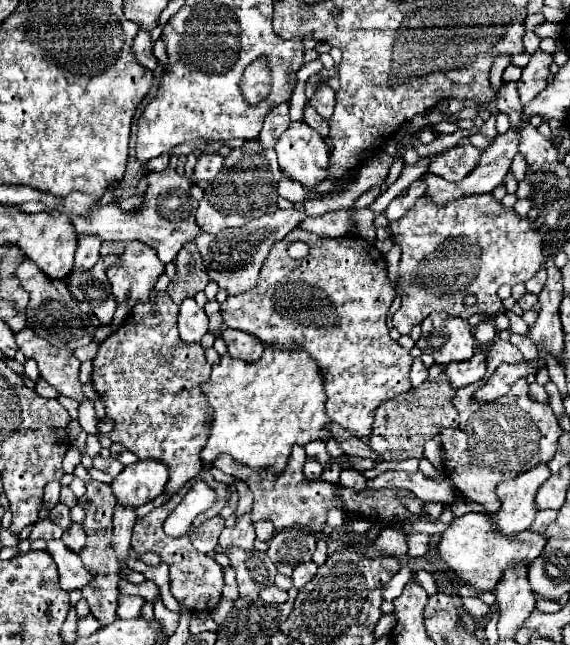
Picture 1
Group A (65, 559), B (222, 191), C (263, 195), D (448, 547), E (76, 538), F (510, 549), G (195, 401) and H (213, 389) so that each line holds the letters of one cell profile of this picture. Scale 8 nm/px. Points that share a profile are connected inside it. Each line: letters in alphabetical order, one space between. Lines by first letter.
A
B C
D F
E
G
H

